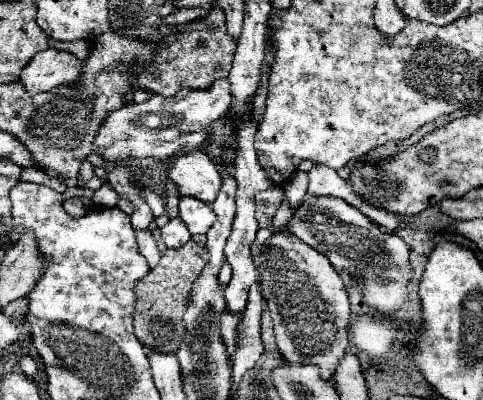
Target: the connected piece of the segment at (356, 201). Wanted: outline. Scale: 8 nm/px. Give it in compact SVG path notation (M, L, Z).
M312 165L312 169L308 171L310 183L308 183L308 195L332 195L332 197L340 197L346 203L354 205L356 209L360 209L364 203L358 195L354 195L354 191L350 191L350 187L346 185L346 181L330 167L326 165Z

